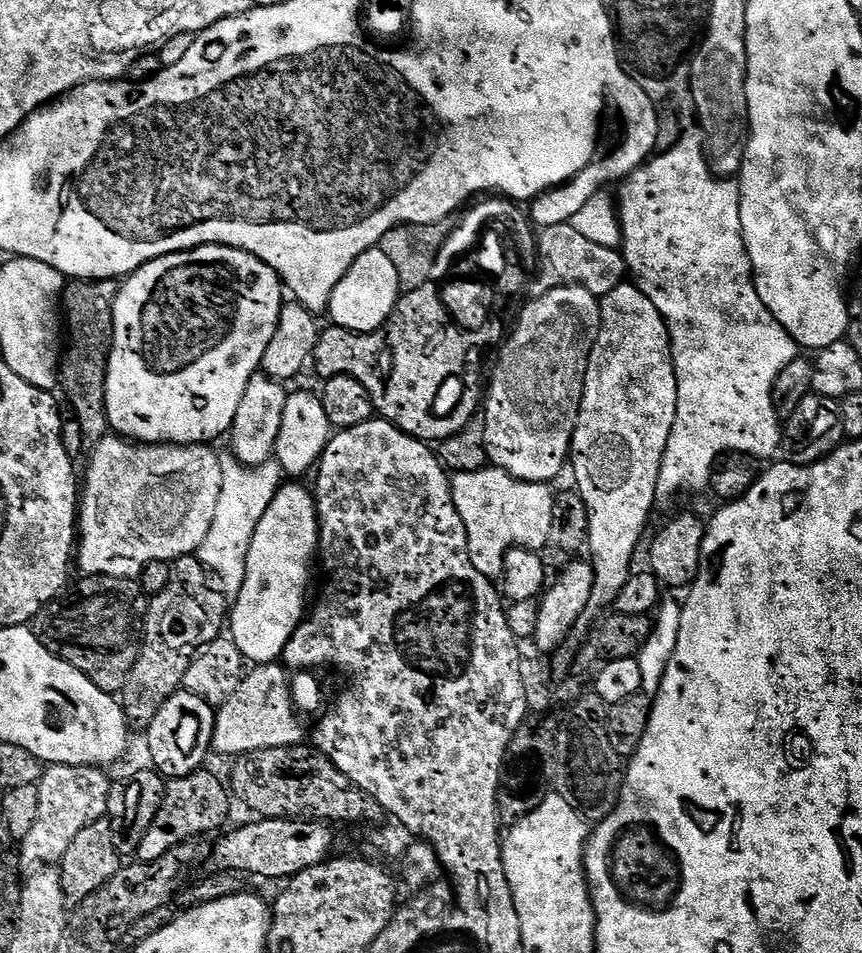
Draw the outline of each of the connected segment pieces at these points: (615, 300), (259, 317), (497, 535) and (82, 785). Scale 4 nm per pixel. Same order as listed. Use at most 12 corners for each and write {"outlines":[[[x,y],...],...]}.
{"outlines":[[[600,300],[570,453],[601,619],[657,507],[677,410],[668,323]],[[203,244],[120,284],[109,429],[231,433],[286,289]],[[495,466],[451,482],[478,574],[547,548],[548,484]],[[54,764],[38,785],[38,822],[20,867],[59,865],[105,819],[103,768]]]}

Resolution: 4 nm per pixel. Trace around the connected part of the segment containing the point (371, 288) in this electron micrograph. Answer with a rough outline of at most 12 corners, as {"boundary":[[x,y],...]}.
{"boundary":[[380,247],[362,253],[328,303],[331,323],[377,332],[400,299]]}

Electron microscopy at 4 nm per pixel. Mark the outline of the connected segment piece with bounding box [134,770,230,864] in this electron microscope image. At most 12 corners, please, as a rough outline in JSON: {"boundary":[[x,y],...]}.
{"boundary":[[209,770],[169,779],[134,856],[219,833],[230,792]]}

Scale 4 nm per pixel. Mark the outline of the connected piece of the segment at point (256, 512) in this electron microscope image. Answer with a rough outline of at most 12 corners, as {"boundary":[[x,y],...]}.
{"boundary":[[221,459],[222,494],[198,559],[225,597],[278,494],[275,459]]}

